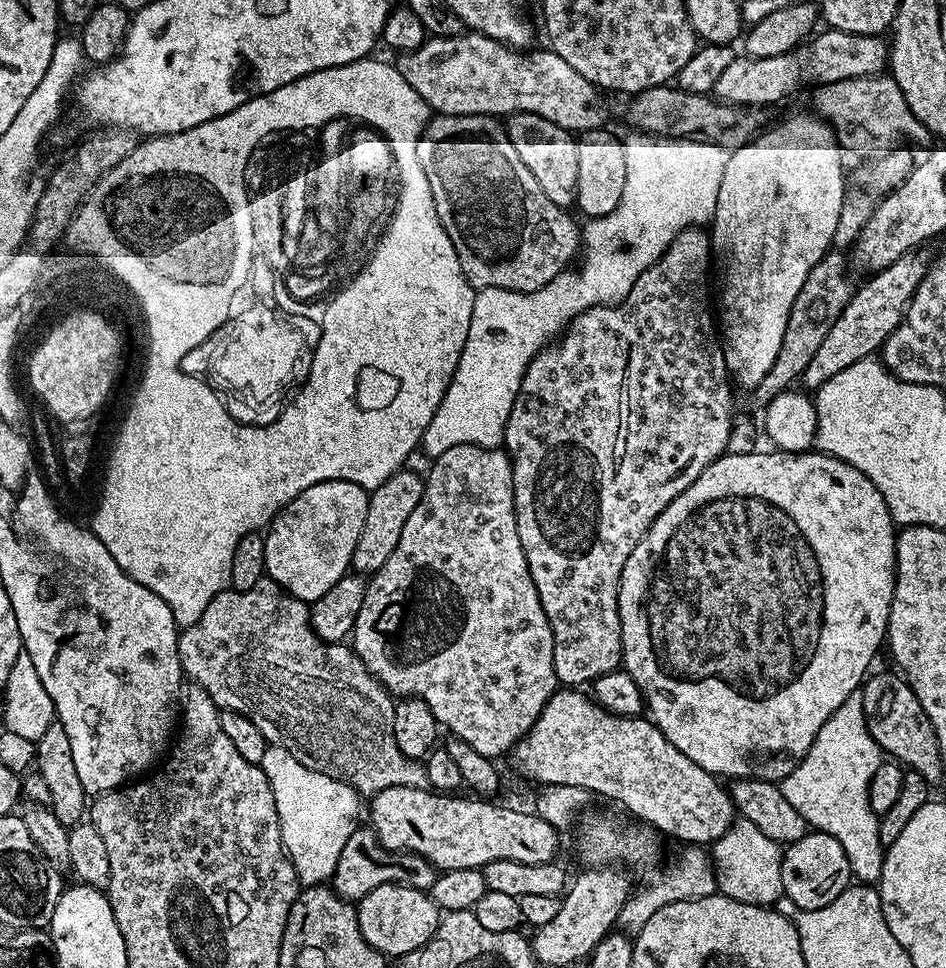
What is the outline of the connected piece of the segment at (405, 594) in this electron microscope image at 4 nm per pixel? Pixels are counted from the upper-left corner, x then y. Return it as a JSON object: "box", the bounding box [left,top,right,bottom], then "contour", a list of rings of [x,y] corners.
{"box":[350,444,558,758],"contour":[[[473,444],[450,446],[446,454],[435,457],[431,461],[432,469],[424,476],[424,493],[414,506],[414,514],[406,518],[406,526],[402,526],[402,538],[398,538],[398,546],[394,546],[394,554],[386,558],[386,566],[371,573],[367,581],[366,598],[362,602],[362,610],[358,610],[358,618],[352,627],[350,647],[356,657],[374,674],[374,678],[382,687],[396,698],[416,696],[434,714],[441,729],[452,731],[451,735],[462,742],[470,742],[478,754],[489,758],[497,758],[511,753],[516,743],[534,726],[534,722],[542,714],[546,702],[558,690],[558,681],[554,674],[554,634],[550,630],[550,622],[546,618],[546,610],[542,610],[542,602],[538,598],[538,590],[534,586],[534,578],[530,578],[530,570],[526,562],[526,554],[522,550],[522,542],[518,539],[518,524],[514,514],[514,486],[512,485],[512,457],[503,447],[483,448]]]}

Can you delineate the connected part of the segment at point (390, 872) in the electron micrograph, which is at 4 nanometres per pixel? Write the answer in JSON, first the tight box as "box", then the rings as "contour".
{"box":[330,826,438,902],"contour":[[[357,826],[354,834],[346,841],[346,846],[338,857],[338,866],[330,881],[331,887],[343,900],[359,902],[370,890],[378,890],[378,886],[401,884],[419,892],[428,892],[434,886],[438,869],[426,858],[413,852],[395,852],[386,846],[376,836],[370,826]]]}

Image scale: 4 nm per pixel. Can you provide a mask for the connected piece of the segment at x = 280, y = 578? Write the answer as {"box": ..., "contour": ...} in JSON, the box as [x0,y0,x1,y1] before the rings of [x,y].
{"box":[264,480,369,602],"contour":[[[327,480],[310,486],[310,490],[302,490],[298,498],[288,503],[266,529],[264,545],[266,546],[266,562],[264,570],[267,579],[282,586],[294,598],[311,602],[322,598],[334,582],[338,582],[351,569],[354,546],[358,546],[358,534],[362,534],[362,522],[366,522],[369,493],[362,486],[345,480]]]}

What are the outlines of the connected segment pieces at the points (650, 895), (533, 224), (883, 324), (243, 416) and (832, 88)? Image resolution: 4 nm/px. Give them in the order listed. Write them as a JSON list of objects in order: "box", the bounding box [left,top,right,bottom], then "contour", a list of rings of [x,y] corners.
[{"box":[616,846,717,934],"contour":[[[684,846],[681,852],[665,866],[661,872],[656,872],[649,878],[648,884],[637,887],[622,906],[622,914],[618,914],[616,923],[619,931],[625,934],[635,934],[654,918],[662,906],[673,904],[679,900],[697,900],[707,896],[717,895],[716,870],[712,867],[711,855],[700,846]]]},{"box":[418,115,582,292],"contour":[[[433,115],[420,135],[418,162],[422,166],[423,183],[428,183],[427,195],[434,200],[438,218],[460,259],[464,277],[473,288],[505,288],[515,292],[542,290],[546,282],[554,282],[554,278],[577,259],[582,248],[581,229],[578,224],[576,228],[565,209],[542,194],[542,186],[538,186],[522,158],[518,158],[507,127],[497,117]]]},{"box":[802,250,930,390],"contour":[[[924,250],[907,252],[894,266],[886,266],[886,270],[871,273],[864,284],[864,288],[857,287],[853,291],[850,302],[838,314],[838,322],[830,326],[830,334],[826,334],[826,339],[822,341],[822,346],[818,346],[818,354],[806,366],[802,377],[802,384],[805,389],[815,390],[821,388],[830,378],[846,366],[854,366],[854,362],[867,360],[873,354],[879,353],[883,349],[886,338],[904,320],[904,311],[914,298],[922,278],[928,272],[930,257]]]},{"box":[180,290,318,430],"contour":[[[233,290],[226,302],[226,310],[236,314],[232,326],[218,334],[210,334],[206,342],[194,346],[194,350],[182,358],[180,368],[187,376],[198,376],[210,385],[214,399],[222,404],[222,411],[237,430],[270,429],[273,424],[281,424],[283,415],[297,405],[313,379],[317,369],[317,364],[314,364],[314,342],[318,336],[316,322],[302,312],[286,308],[276,296],[264,300],[260,294],[246,294],[246,290]]]},{"box":[811,75,929,157],"contour":[[[891,75],[846,78],[813,87],[811,92],[811,111],[829,125],[836,143],[845,153],[857,152],[860,156],[875,157],[901,147],[908,142],[904,140],[920,144],[929,139],[926,126],[914,118],[910,106],[906,106],[906,98],[902,98],[902,90],[898,90]]]}]

